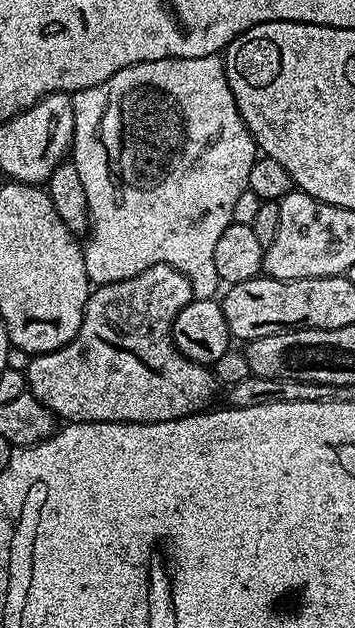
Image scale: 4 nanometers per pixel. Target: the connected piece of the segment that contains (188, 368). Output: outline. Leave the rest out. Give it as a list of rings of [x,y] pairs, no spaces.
[[[168,263],[153,265],[149,269],[145,269],[145,273],[137,273],[137,277],[129,277],[125,281],[96,286],[88,294],[87,304],[83,310],[81,329],[73,337],[73,341],[69,341],[65,346],[56,351],[34,356],[28,362],[31,364],[27,367],[26,390],[33,397],[37,397],[37,401],[41,401],[41,405],[45,405],[60,420],[73,423],[160,423],[161,421],[180,419],[186,415],[197,415],[200,411],[208,410],[214,404],[211,402],[215,399],[215,390],[221,387],[220,380],[210,366],[194,363],[193,360],[186,359],[175,348],[175,342],[171,336],[173,333],[173,321],[177,321],[177,313],[181,313],[181,309],[185,309],[185,305],[189,305],[192,298],[191,282],[177,269],[170,267]]]

